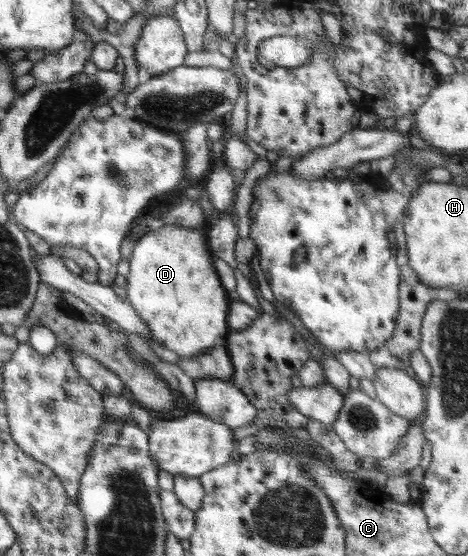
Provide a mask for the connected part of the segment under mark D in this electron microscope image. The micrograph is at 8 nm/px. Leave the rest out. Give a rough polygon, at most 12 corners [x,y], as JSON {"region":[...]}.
{"region":[[205,232],[140,234],[126,298],[181,356],[229,332]]}

